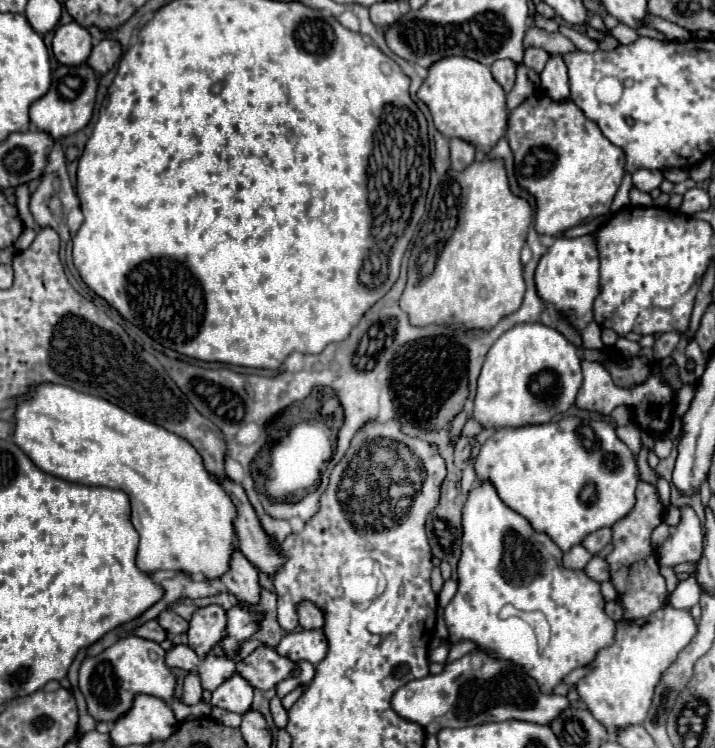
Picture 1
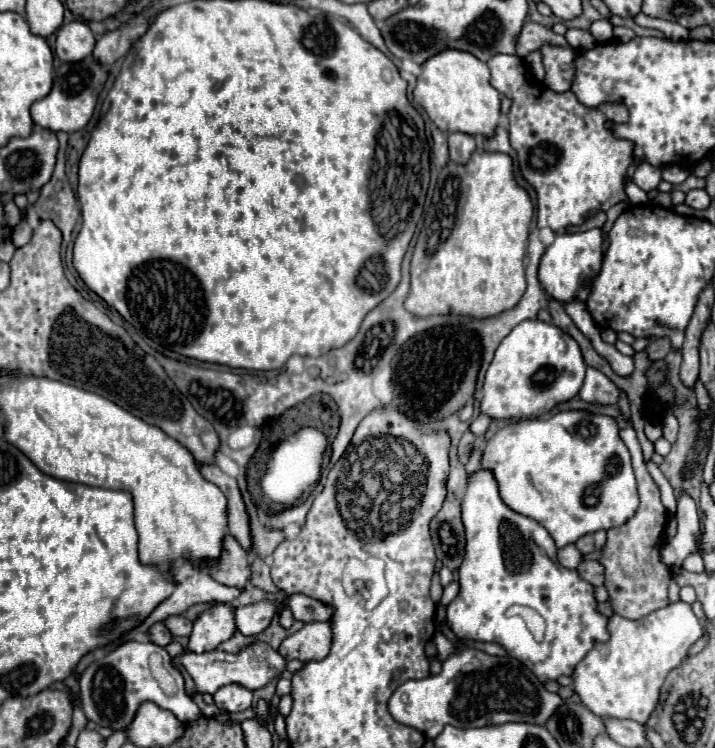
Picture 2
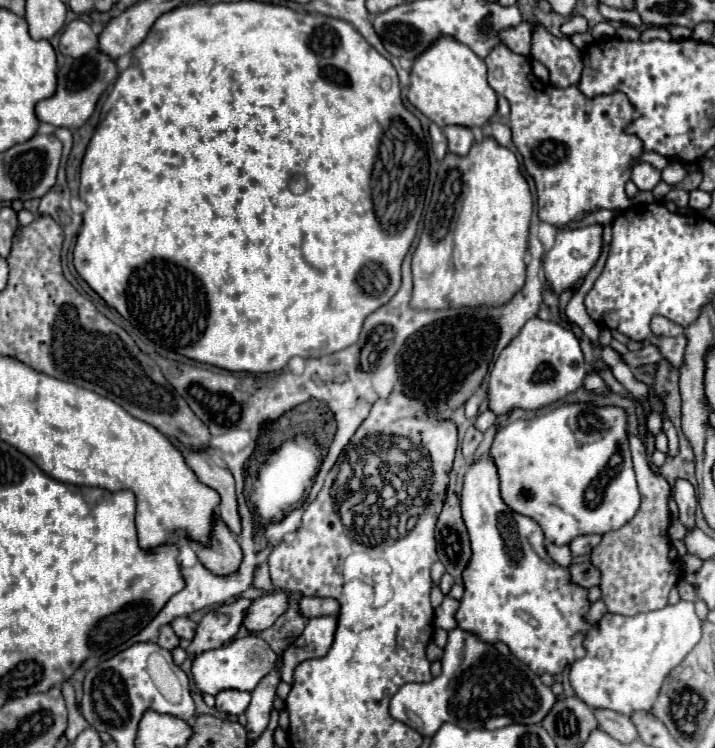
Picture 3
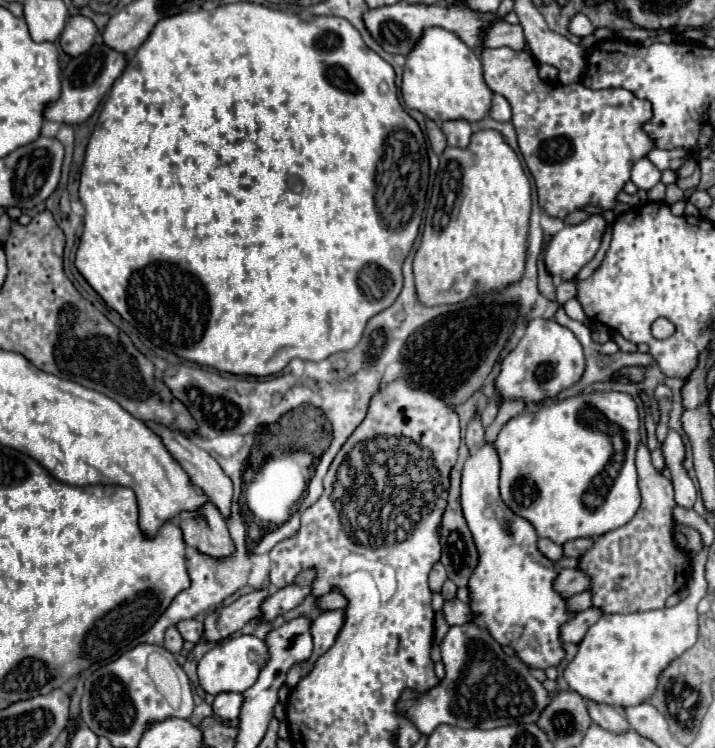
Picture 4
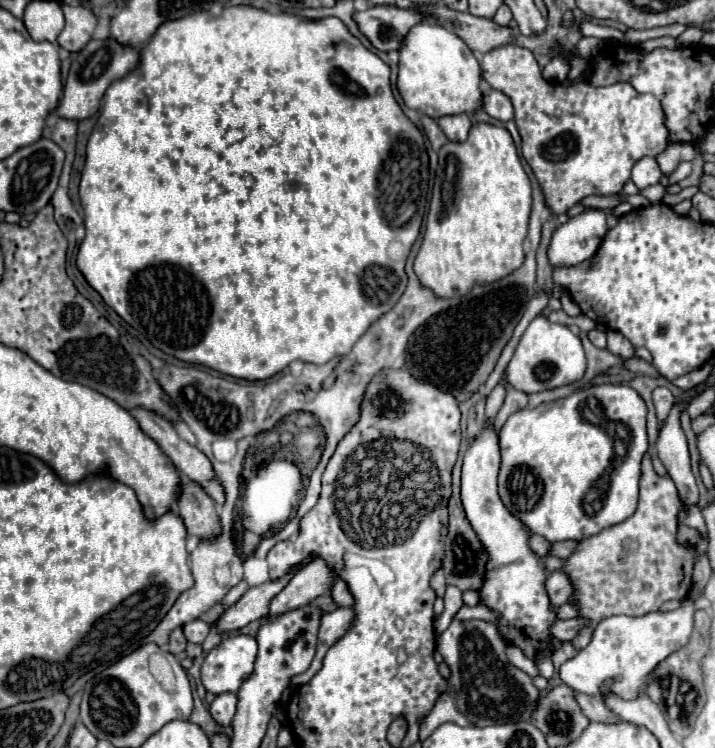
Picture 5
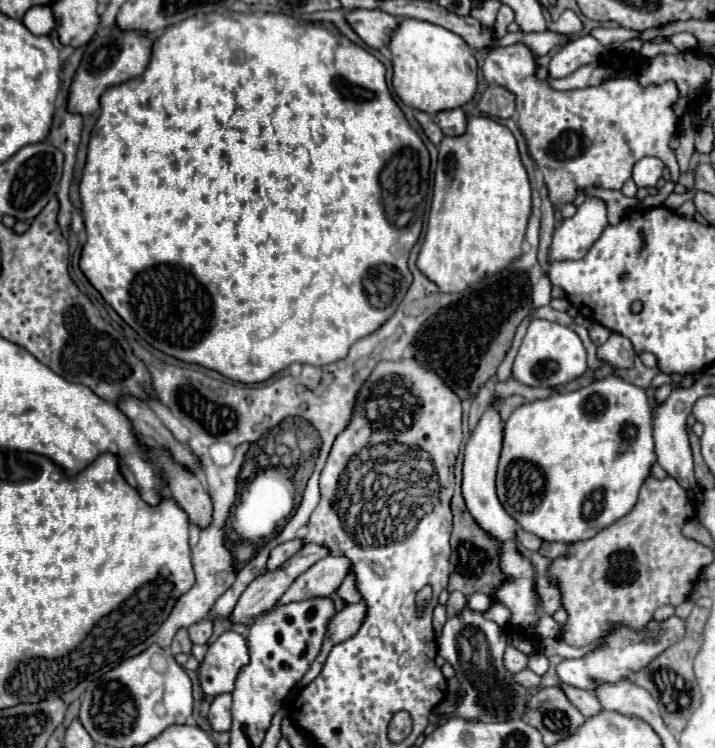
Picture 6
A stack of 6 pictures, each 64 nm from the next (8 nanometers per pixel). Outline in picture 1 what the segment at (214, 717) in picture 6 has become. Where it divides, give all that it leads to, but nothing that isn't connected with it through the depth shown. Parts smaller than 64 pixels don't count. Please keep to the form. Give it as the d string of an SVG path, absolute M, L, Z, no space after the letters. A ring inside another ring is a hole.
M234 674L226 682L222 682L212 694L212 706L244 714L252 706L252 686L240 674Z

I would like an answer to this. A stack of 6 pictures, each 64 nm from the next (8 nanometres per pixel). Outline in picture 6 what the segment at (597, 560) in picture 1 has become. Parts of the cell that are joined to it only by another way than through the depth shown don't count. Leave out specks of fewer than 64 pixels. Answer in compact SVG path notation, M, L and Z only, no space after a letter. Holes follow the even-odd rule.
M538 580L538 596L540 596L540 610L546 614L554 614L562 606L562 592L556 582Z

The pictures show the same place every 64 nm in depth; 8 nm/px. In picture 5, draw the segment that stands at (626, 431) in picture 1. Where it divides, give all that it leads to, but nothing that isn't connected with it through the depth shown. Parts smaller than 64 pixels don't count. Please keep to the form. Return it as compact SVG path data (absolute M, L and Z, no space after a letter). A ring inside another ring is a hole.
M646 452L642 458L638 510L622 524L582 540L578 550L566 560L566 572L576 588L570 600L580 602L580 616L590 618L590 626L580 630L572 640L576 650L588 644L592 628L602 618L614 614L642 616L658 610L666 600L682 600L690 592L696 548L682 546L676 540L680 508L682 502L678 500L672 478L658 476L652 468L650 454Z

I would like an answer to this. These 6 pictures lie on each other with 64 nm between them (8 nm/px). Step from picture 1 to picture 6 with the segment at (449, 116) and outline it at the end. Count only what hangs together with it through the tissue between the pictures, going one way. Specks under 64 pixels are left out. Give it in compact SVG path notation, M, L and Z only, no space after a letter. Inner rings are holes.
M404 18L400 22L400 28L392 34L390 50L396 56L394 58L394 78L392 78L394 92L406 106L436 116L442 110L462 108L476 96L476 92L478 92L476 58L472 54L472 48L468 48L468 44L464 40L460 40L460 36L456 36L454 32L448 32L446 28L440 28L440 26L424 22L424 20L406 20Z

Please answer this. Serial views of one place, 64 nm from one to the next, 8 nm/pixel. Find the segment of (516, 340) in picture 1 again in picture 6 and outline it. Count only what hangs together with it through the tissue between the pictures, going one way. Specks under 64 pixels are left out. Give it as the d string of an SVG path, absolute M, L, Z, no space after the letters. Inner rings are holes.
M534 318L528 326L528 332L526 332L522 346L516 354L516 360L512 364L512 378L516 382L532 386L532 388L538 388L538 386L552 388L552 386L568 384L568 382L580 378L584 372L586 372L586 350L582 346L582 340L578 338L578 334L568 326L560 326L556 322Z

